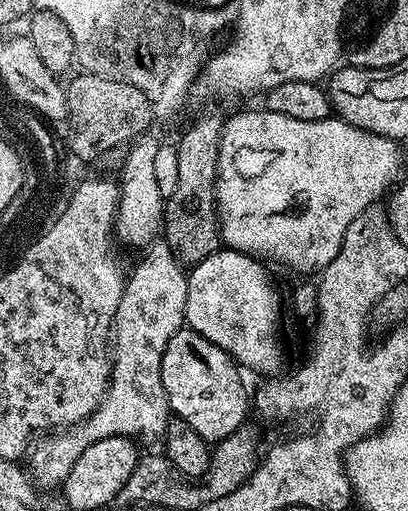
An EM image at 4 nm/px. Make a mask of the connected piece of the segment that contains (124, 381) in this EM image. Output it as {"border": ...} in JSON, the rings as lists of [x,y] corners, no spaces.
{"border":[[[164,240],[153,242],[142,254],[145,255],[138,260],[137,267],[125,279],[123,296],[113,317],[111,373],[103,400],[91,416],[76,426],[42,433],[32,443],[27,454],[27,474],[38,487],[60,487],[75,460],[99,440],[123,436],[144,443],[164,435],[171,411],[167,392],[163,392],[163,352],[171,336],[186,325],[189,276],[181,259]]]}

